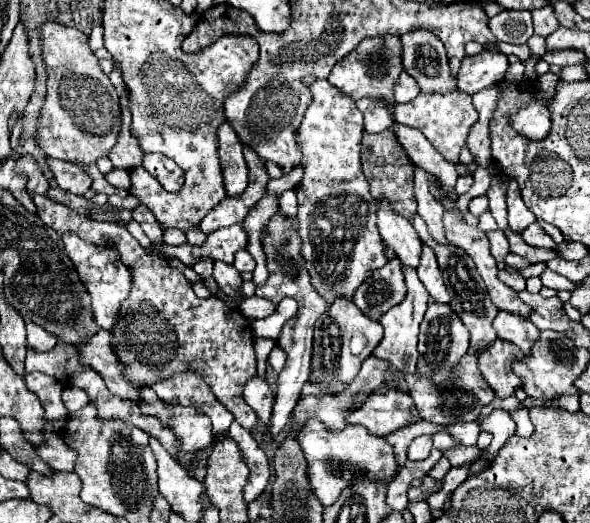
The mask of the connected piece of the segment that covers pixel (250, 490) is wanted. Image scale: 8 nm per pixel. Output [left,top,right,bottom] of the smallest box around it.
[228,422,270,504]

